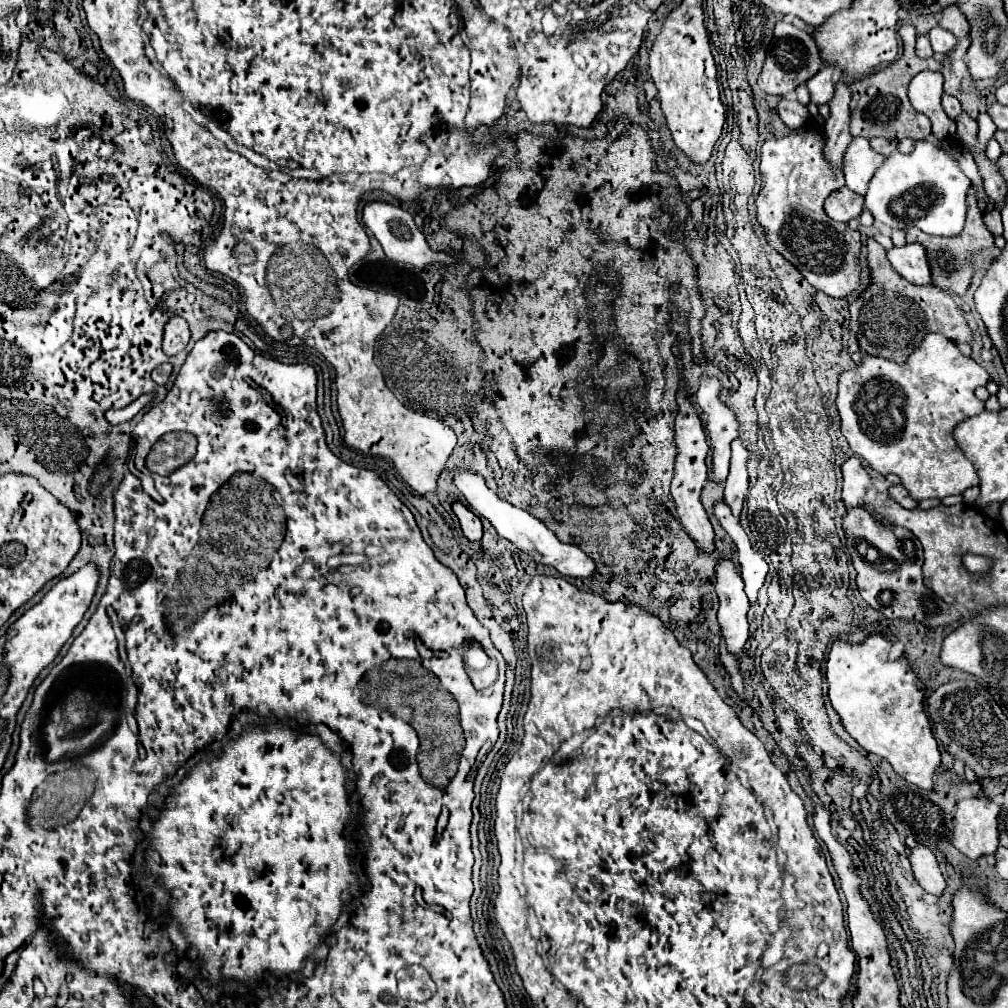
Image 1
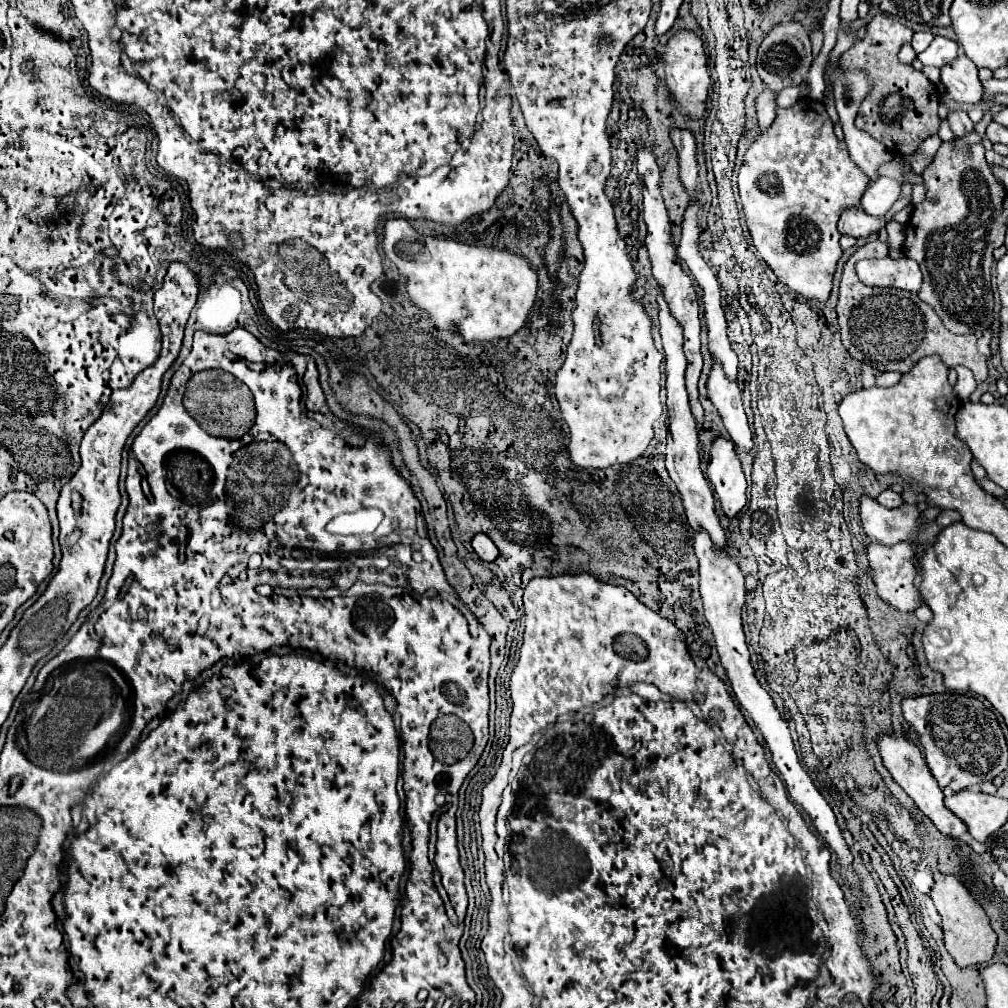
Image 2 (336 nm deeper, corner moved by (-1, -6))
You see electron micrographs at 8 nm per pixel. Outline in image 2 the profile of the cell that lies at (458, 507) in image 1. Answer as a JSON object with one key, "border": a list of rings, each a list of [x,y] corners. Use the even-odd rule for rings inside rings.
{"border":[[[477,533],[477,535],[471,539],[471,545],[473,545],[475,553],[479,555],[479,559],[483,559],[483,561],[495,561],[495,557],[499,555],[495,543],[493,543],[485,533]]]}

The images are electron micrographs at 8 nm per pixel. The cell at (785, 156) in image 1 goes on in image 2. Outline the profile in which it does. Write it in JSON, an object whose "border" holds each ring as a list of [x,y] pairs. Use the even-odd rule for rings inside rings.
{"border":[[[801,99],[793,107],[777,109],[773,125],[747,149],[739,169],[739,195],[743,201],[747,229],[763,261],[791,291],[807,299],[829,299],[837,261],[843,255],[839,245],[841,233],[837,231],[839,213],[857,205],[857,199],[861,199],[867,185],[869,177],[851,161],[845,141],[835,137],[833,121],[829,119],[823,103],[813,99]]]}

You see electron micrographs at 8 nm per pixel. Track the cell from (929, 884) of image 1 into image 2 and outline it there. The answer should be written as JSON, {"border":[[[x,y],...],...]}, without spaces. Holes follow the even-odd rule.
{"border":[[[941,875],[941,877],[943,879],[937,879],[931,889],[931,899],[941,915],[941,927],[943,927],[947,951],[951,953],[951,957],[959,967],[987,963],[995,953],[995,943],[997,943],[997,935],[989,925],[987,913],[969,895],[965,885],[957,881],[957,877],[953,875]]]}

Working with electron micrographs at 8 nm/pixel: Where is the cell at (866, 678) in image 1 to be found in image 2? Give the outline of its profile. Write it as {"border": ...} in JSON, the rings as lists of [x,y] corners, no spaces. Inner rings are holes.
{"border":[[[883,733],[883,735],[879,735],[877,743],[879,743],[877,747],[879,747],[879,753],[883,757],[885,767],[889,769],[893,779],[903,787],[903,791],[915,801],[915,805],[933,821],[933,825],[943,835],[961,837],[965,833],[965,825],[963,825],[963,821],[959,817],[955,817],[951,811],[947,811],[947,807],[943,803],[943,791],[939,789],[935,777],[931,775],[921,749],[905,733]]]}

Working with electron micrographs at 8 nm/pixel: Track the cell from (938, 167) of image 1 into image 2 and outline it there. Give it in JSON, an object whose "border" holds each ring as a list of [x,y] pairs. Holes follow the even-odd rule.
{"border":[[[879,177],[871,181],[861,199],[863,211],[873,217],[883,217],[893,207],[893,203],[901,197],[901,187],[903,183],[891,177]]]}

